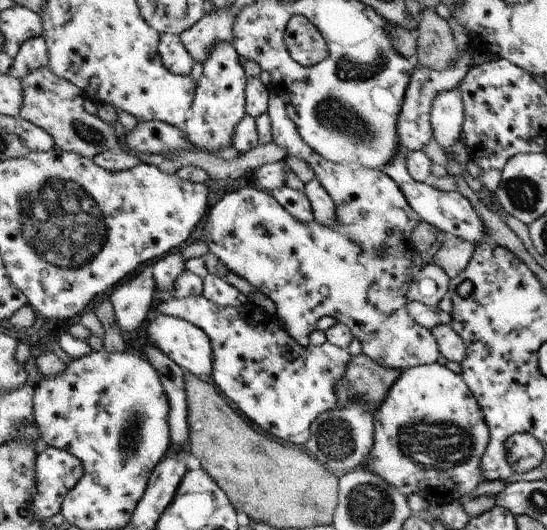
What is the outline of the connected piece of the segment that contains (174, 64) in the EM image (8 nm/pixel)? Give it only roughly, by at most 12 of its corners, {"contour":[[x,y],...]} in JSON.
{"contour":[[173,33],[160,35],[163,66],[191,76],[193,57]]}

